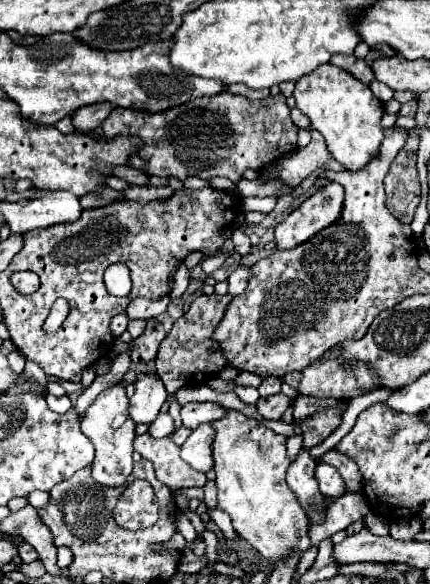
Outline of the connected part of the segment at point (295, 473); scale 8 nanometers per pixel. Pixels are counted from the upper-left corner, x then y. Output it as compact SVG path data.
M301 448L299 454L295 456L295 460L291 462L291 466L287 468L287 484L289 488L297 494L301 506L305 508L305 512L309 514L309 520L313 524L321 522L325 512L315 510L321 504L321 492L317 486L317 478L315 478L315 460L311 460L309 450Z

